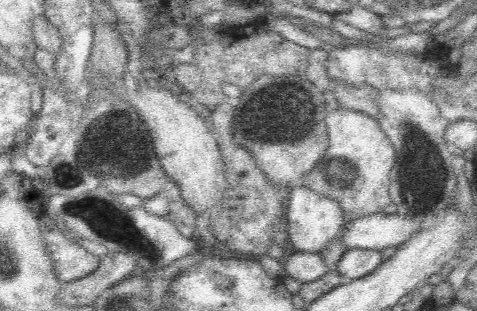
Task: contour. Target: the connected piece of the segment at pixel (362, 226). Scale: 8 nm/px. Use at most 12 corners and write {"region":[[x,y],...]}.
{"region":[[369,214],[343,230],[347,250],[399,248],[423,224]]}

